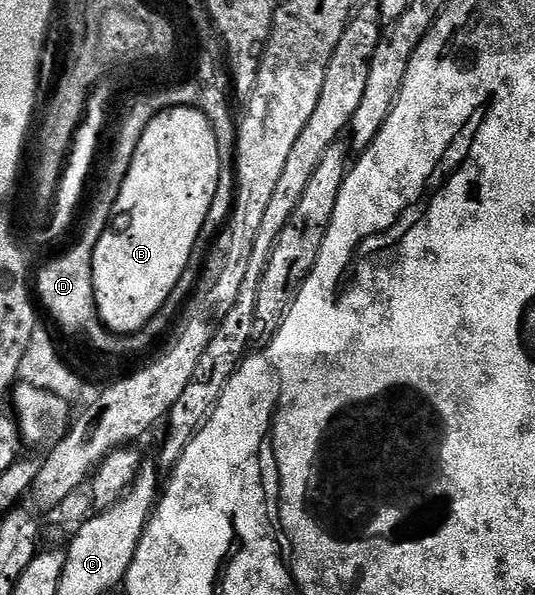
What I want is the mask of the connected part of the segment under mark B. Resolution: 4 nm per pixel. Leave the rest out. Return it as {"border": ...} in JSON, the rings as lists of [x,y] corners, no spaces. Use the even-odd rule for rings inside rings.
{"border":[[[198,107],[165,108],[145,126],[145,134],[141,134],[141,142],[137,142],[137,150],[131,156],[129,174],[121,182],[115,212],[93,250],[91,277],[102,327],[116,334],[132,334],[165,306],[189,266],[193,244],[217,194],[220,170],[219,147],[211,119]]]}

